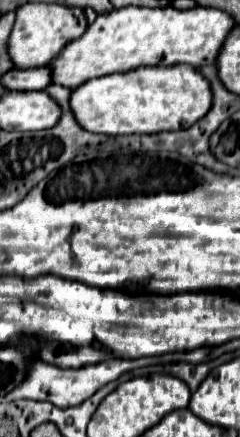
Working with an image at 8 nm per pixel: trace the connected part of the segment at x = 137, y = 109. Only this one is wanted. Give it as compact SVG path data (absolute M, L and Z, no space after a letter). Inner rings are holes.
M192 65L138 67L130 73L112 73L92 79L72 91L76 121L92 133L132 135L192 127L212 107L210 81Z

